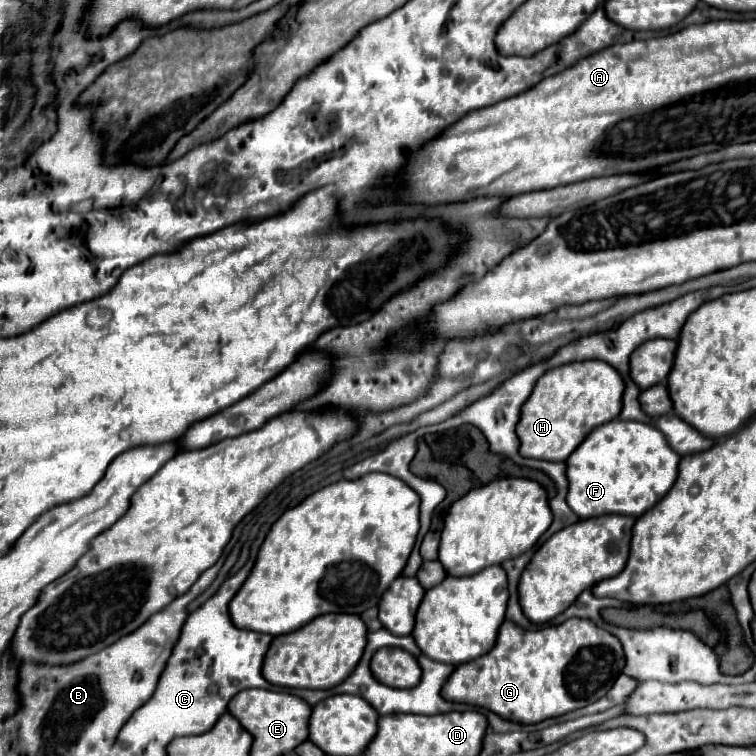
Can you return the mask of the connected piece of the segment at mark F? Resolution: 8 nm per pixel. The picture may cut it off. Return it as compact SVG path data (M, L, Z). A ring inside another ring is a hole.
M613 419L593 429L583 439L583 445L565 461L569 479L567 505L581 519L605 513L641 517L663 499L675 483L679 459L681 457L667 445L663 433L653 425Z

